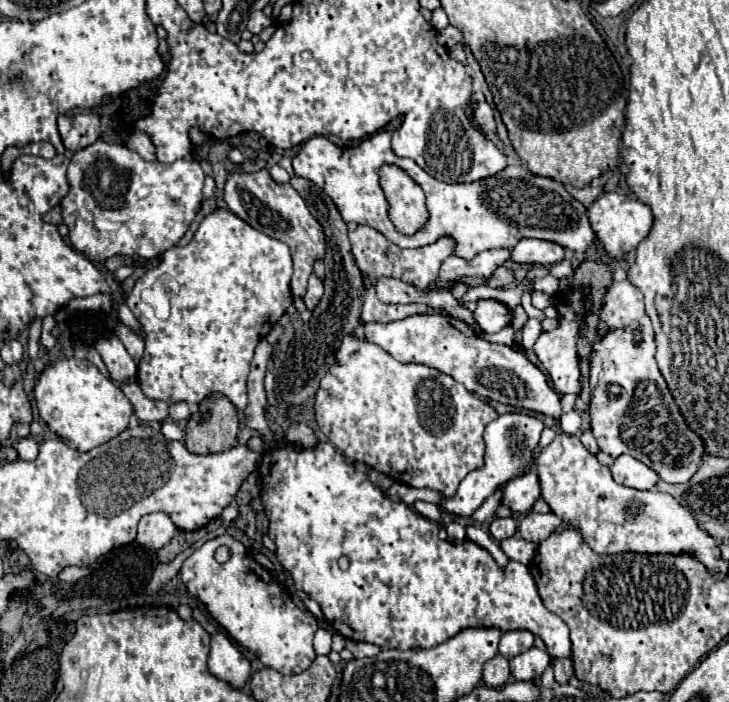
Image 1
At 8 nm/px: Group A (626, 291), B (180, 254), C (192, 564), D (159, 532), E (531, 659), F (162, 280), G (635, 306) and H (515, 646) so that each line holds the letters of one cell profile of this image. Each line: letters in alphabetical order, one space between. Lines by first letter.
A G
B F
C
D
E
H

